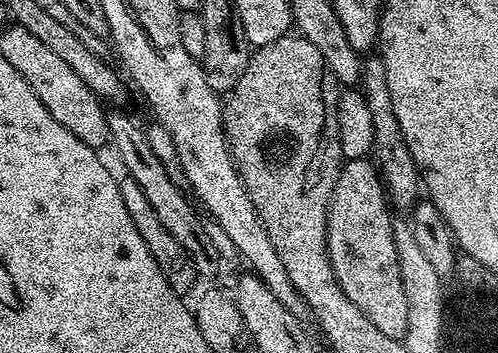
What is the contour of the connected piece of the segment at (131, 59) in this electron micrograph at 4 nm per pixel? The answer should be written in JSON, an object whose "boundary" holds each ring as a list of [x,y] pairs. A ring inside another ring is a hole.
{"boundary":[[[179,35],[175,39],[109,39],[109,43],[113,51],[119,54],[120,61],[127,66],[127,71],[131,74],[132,81],[139,86],[140,93],[147,98],[147,103],[155,114],[154,118],[161,125],[165,125],[165,129],[169,129],[173,145],[177,145],[177,157],[181,157],[181,169],[185,169],[187,187],[195,190],[196,200],[199,198],[203,202],[202,210],[207,210],[209,218],[225,229],[226,236],[236,245],[242,262],[259,279],[265,281],[267,288],[281,301],[281,305],[285,305],[285,309],[289,309],[293,317],[306,320],[309,312],[305,301],[297,293],[297,289],[293,289],[293,281],[289,281],[289,273],[285,273],[285,265],[281,262],[281,257],[277,257],[277,249],[273,249],[273,241],[269,241],[269,233],[259,219],[257,209],[241,181],[239,170],[235,167],[231,150],[227,147],[227,135],[223,132],[223,103],[209,85],[202,62],[189,57],[185,45],[181,45]]]}

